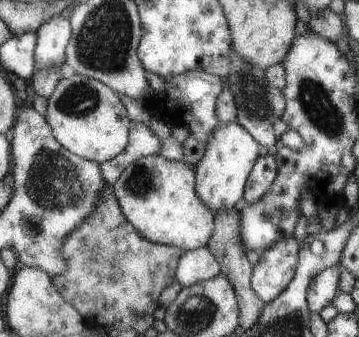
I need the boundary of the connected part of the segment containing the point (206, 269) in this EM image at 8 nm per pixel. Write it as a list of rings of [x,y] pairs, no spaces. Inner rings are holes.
[[[204,246],[184,252],[177,269],[176,279],[184,287],[208,281],[221,273],[220,262],[212,250]]]

